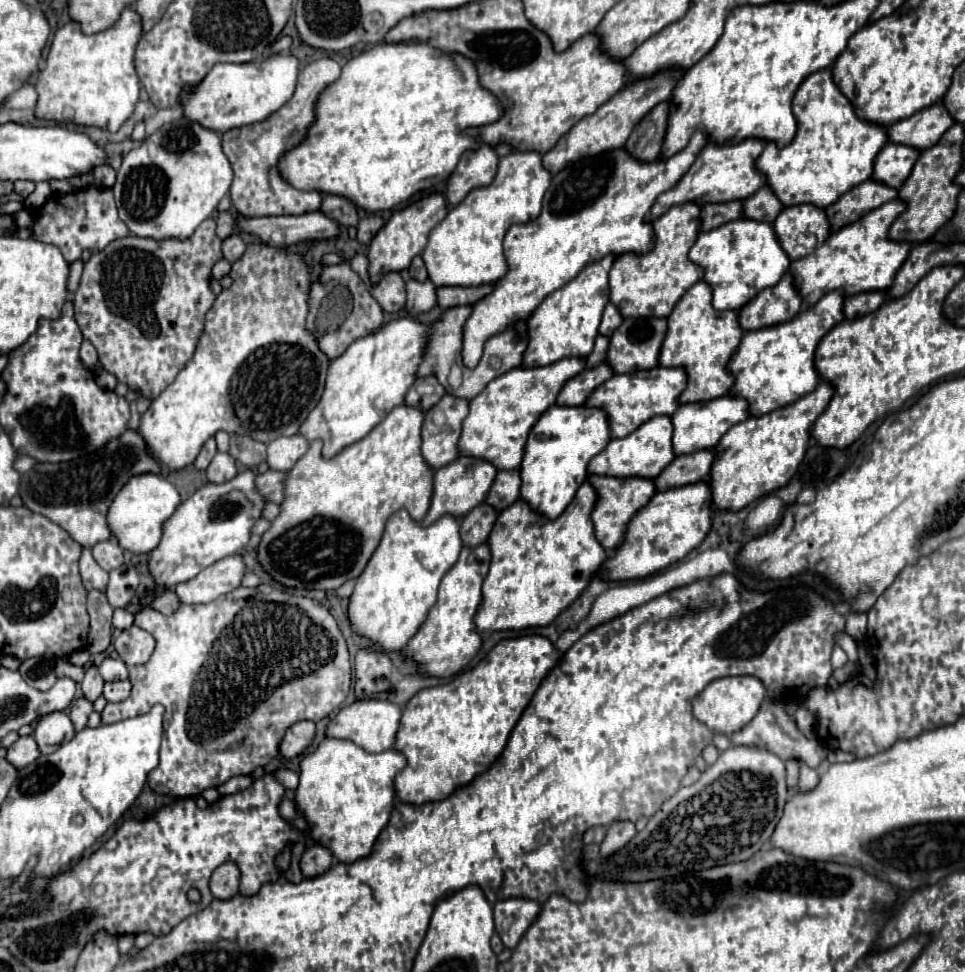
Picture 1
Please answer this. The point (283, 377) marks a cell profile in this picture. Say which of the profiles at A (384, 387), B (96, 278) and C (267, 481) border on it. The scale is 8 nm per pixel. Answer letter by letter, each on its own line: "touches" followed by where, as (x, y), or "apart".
A: touches (319, 398)
B: touches (193, 352)
C: apart

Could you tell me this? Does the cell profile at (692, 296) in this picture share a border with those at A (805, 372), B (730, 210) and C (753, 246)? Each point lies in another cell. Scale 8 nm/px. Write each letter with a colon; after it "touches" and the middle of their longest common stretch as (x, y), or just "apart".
A: touches (727, 364)
B: apart
C: touches (711, 299)

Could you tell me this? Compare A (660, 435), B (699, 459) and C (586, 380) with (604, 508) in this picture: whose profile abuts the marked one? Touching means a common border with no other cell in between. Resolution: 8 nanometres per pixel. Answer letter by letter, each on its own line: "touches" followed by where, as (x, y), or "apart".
A: touches (619, 477)
B: touches (654, 485)
C: apart

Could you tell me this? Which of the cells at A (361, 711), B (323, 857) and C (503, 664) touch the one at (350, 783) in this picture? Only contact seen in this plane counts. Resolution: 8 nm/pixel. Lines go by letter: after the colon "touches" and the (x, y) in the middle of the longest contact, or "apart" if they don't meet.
A: touches (358, 745)
B: touches (328, 850)
C: touches (398, 771)

